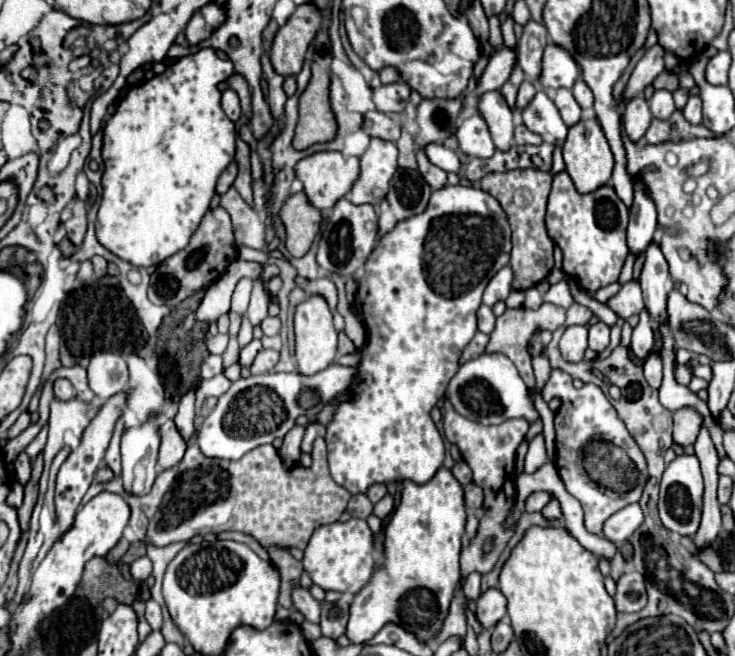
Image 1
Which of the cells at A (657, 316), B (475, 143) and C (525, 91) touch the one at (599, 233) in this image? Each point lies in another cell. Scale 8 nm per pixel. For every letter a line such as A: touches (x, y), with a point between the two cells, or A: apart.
A: apart
B: apart
C: apart

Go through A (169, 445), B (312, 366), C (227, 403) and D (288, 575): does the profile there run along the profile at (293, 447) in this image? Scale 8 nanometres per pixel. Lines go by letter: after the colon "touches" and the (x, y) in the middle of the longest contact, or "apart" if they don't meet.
A: apart
B: apart
C: touches (289, 430)
D: touches (284, 462)

